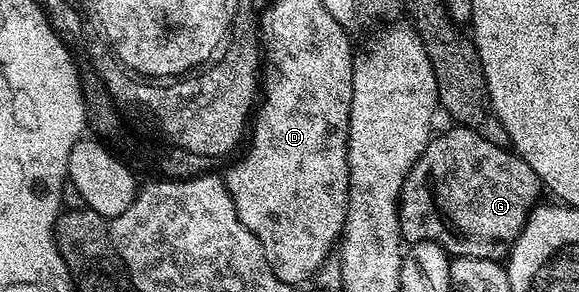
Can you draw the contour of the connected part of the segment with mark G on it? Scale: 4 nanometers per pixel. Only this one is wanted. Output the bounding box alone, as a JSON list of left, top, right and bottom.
[398,128,544,262]

